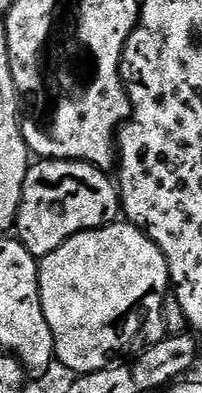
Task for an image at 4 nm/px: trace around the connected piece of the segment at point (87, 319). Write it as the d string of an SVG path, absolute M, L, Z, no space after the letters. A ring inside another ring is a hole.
M116 223L113 225L102 225L100 229L90 229L84 233L78 233L70 237L57 251L45 255L39 261L39 290L41 291L41 307L45 311L45 319L49 323L49 331L53 331L53 343L55 344L55 355L58 364L63 364L65 368L72 369L72 374L95 373L99 369L106 369L112 364L111 357L126 351L130 345L135 345L138 341L142 343L154 343L165 336L163 328L163 305L169 296L172 288L171 276L169 275L169 263L165 255L161 255L161 247L153 243L147 234L137 226L130 223Z

